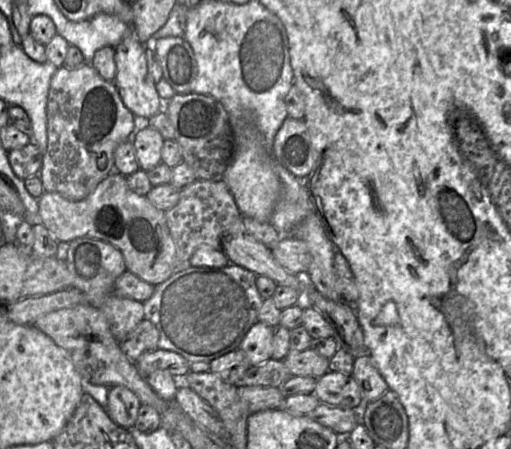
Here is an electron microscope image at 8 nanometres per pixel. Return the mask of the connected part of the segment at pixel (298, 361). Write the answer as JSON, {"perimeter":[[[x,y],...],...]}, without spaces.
{"perimeter":[[[308,348],[304,351],[290,350],[284,358],[284,363],[291,376],[313,377],[318,379],[329,371],[330,359]]]}

